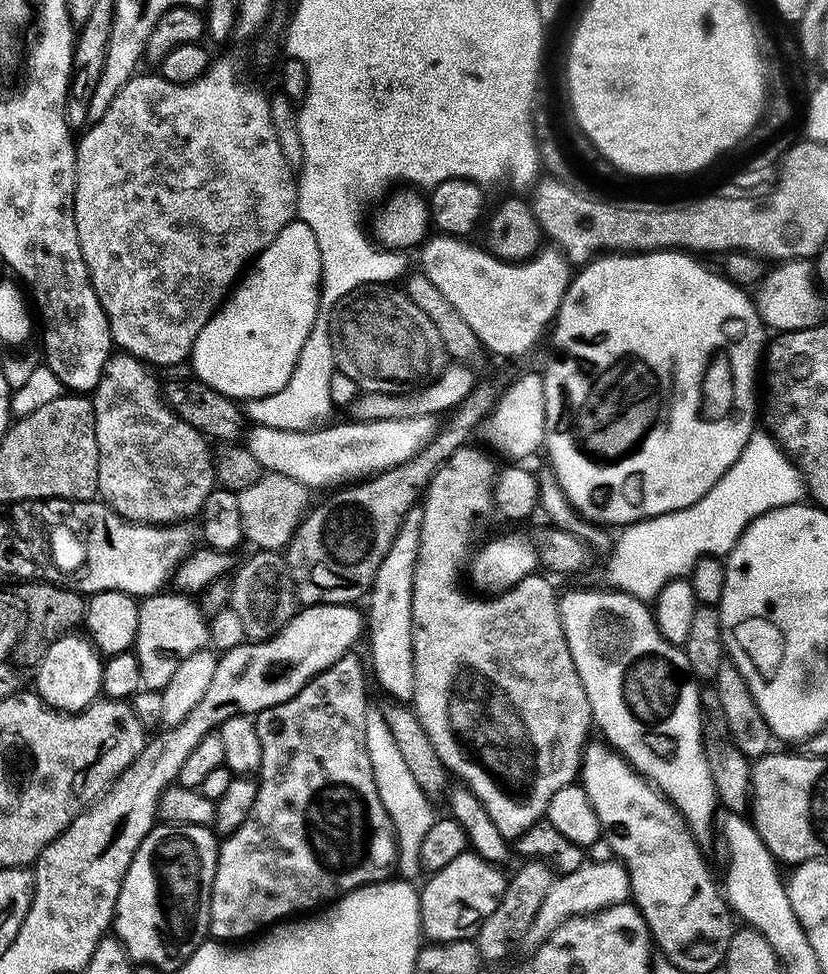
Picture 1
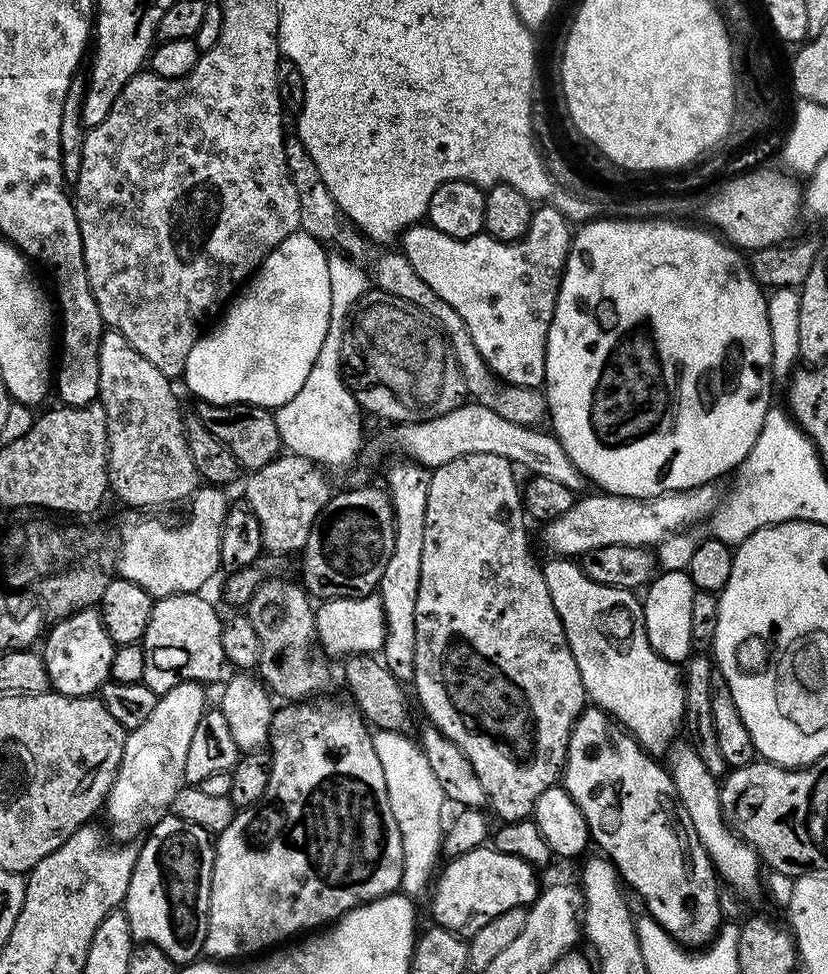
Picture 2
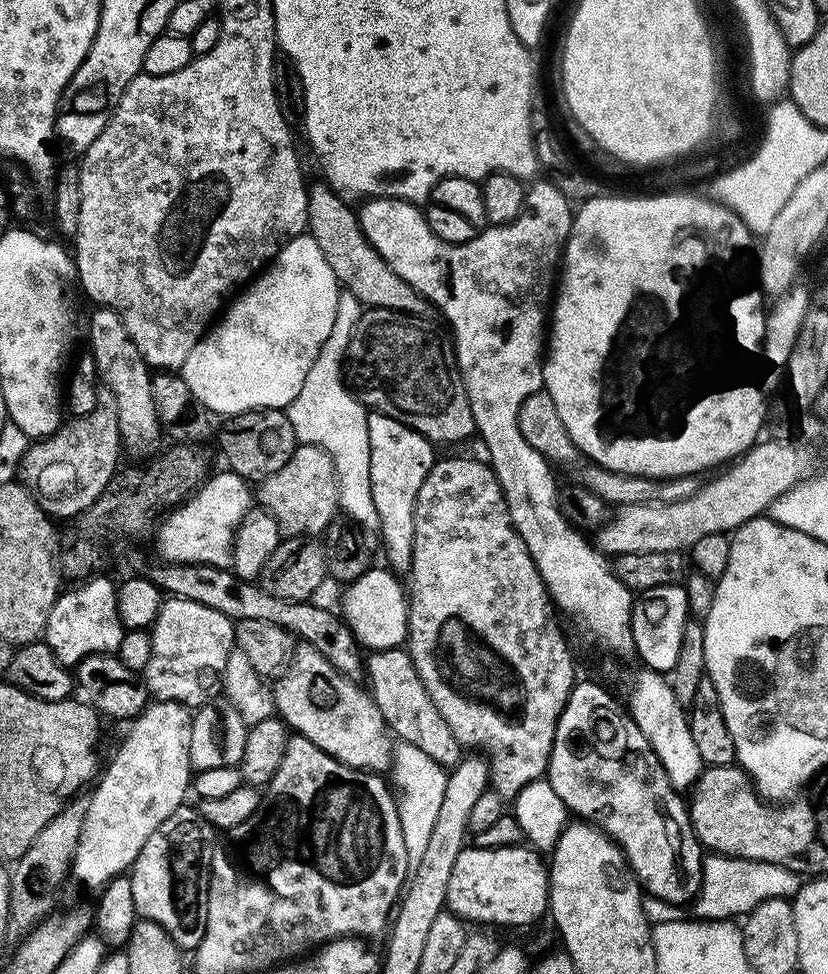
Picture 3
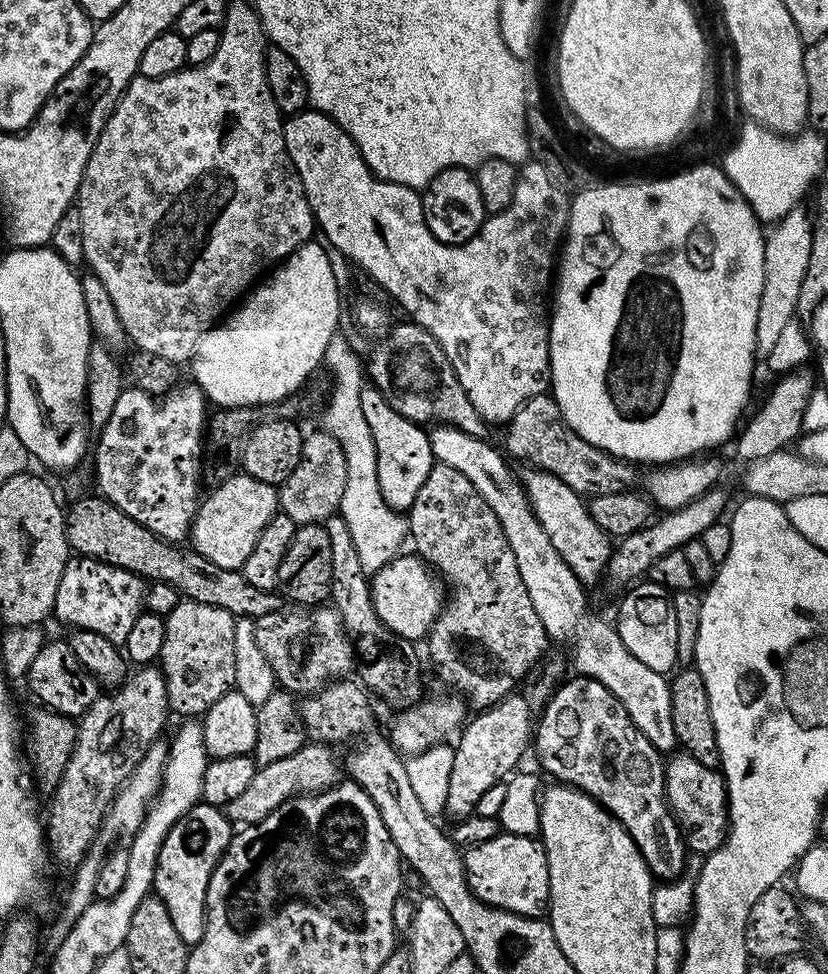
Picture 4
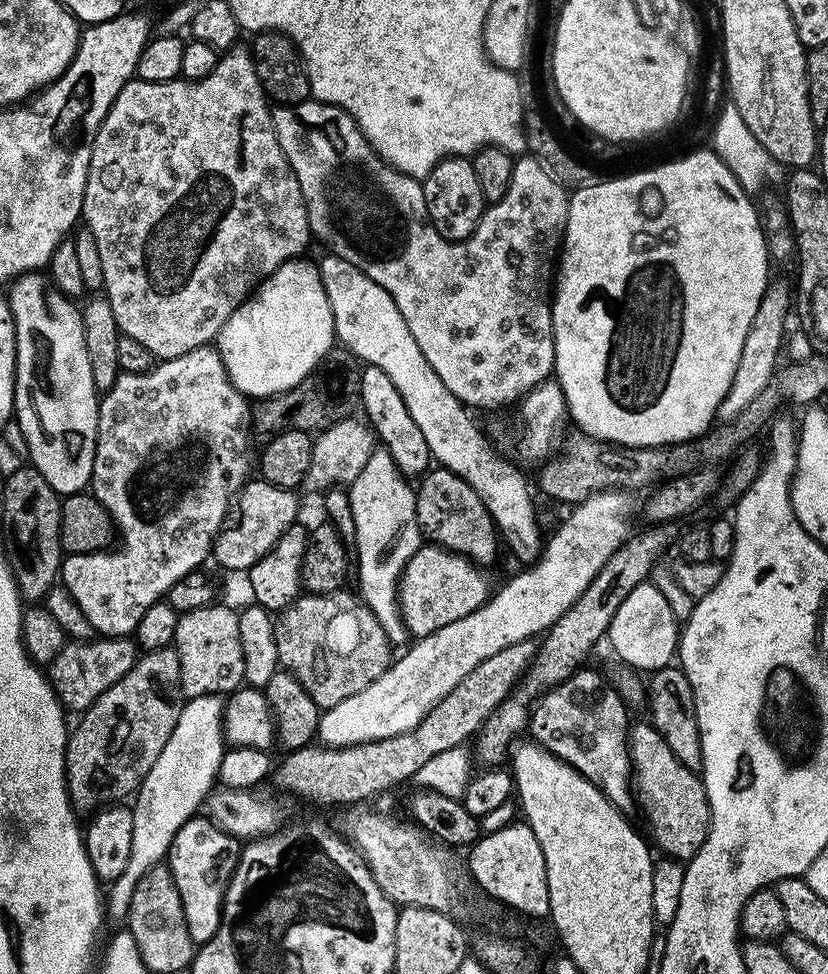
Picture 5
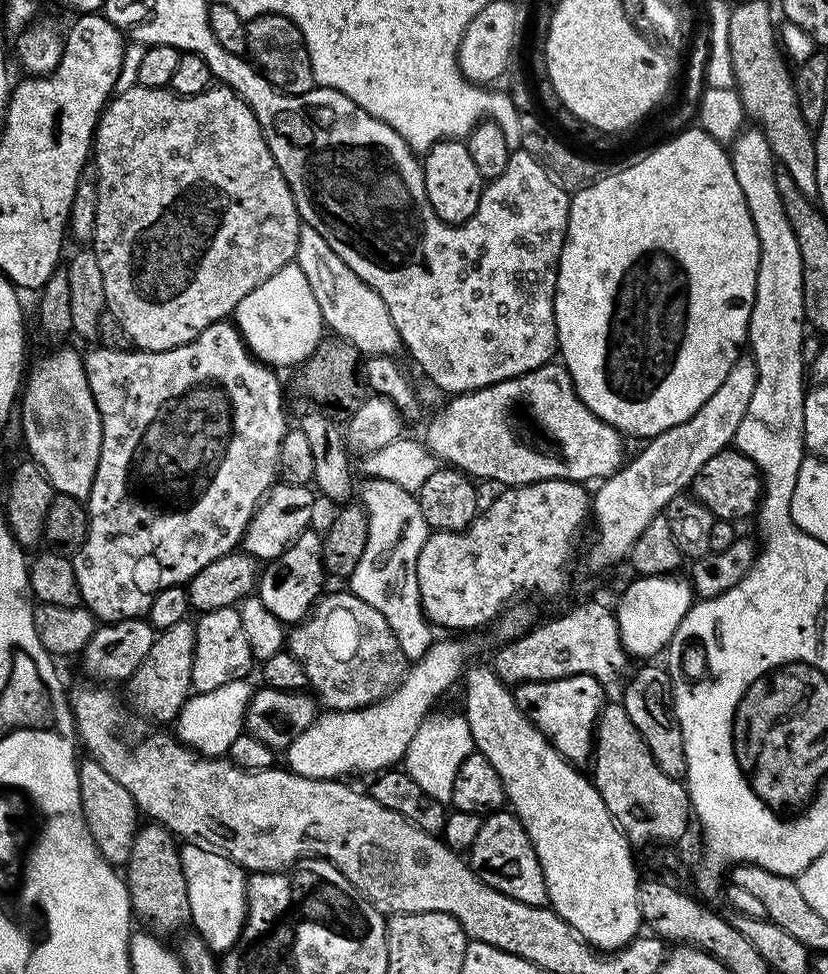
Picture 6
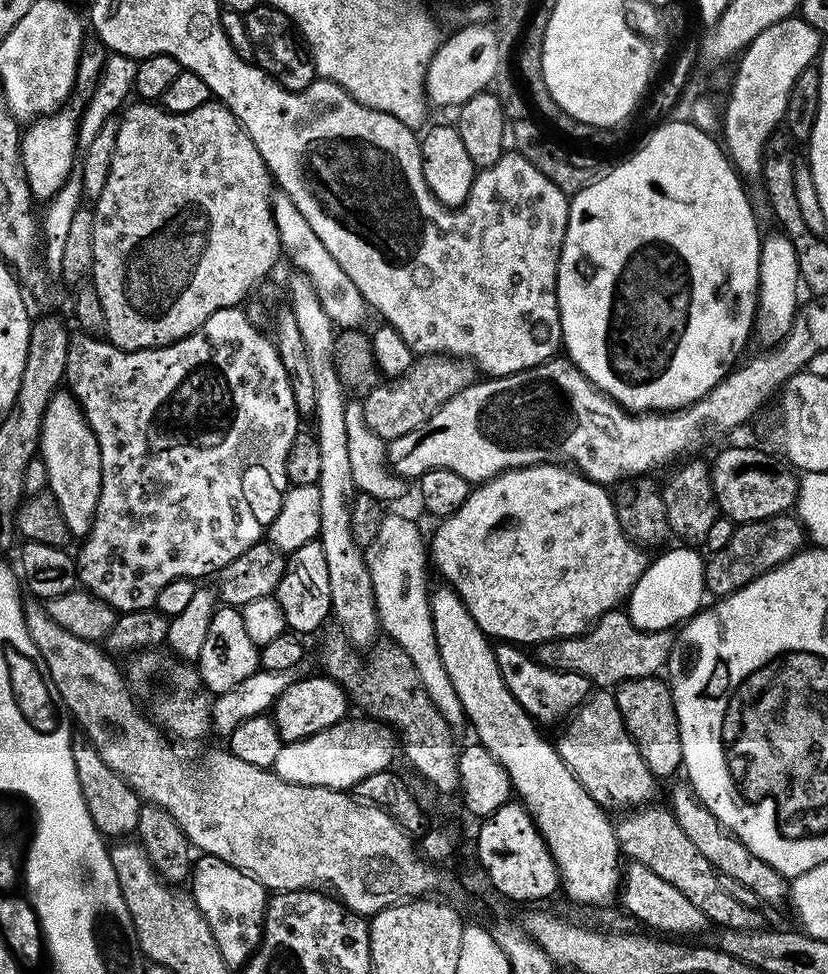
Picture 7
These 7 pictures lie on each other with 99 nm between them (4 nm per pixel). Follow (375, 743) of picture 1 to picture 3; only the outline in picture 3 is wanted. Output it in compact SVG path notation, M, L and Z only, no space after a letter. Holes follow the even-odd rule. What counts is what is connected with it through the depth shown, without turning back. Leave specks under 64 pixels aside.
M400 742L392 750L390 780L394 785L396 809L400 815L402 838L406 842L406 850L413 861L418 861L426 850L430 833L434 830L434 822L438 819L438 810L442 806L442 794L446 794L448 772L438 762L434 762L434 758L422 754L418 746Z

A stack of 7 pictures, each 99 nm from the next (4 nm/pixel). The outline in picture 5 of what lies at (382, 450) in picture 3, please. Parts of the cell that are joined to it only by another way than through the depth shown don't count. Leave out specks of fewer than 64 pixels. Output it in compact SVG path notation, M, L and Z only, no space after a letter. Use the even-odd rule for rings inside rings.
M373 364L361 367L360 370L359 407L362 412L364 408L363 415L375 439L387 448L390 458L394 460L401 474L413 478L412 476L419 477L429 471L430 457L426 438L422 438L422 430L418 430L414 418L410 418L410 410L406 410L406 402L402 402L402 394L398 394L398 386L394 386L394 382L390 382L390 377Z

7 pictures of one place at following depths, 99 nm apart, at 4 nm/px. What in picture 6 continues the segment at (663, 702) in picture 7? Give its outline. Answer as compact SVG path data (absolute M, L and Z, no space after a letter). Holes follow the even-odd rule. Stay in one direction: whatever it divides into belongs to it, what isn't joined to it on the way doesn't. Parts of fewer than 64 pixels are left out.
M667 667L640 668L628 680L624 688L622 703L630 722L642 734L652 757L662 771L670 774L670 778L683 781L688 775L686 762L686 746L682 738L680 723L676 717L676 703L672 697L672 680L668 676Z

